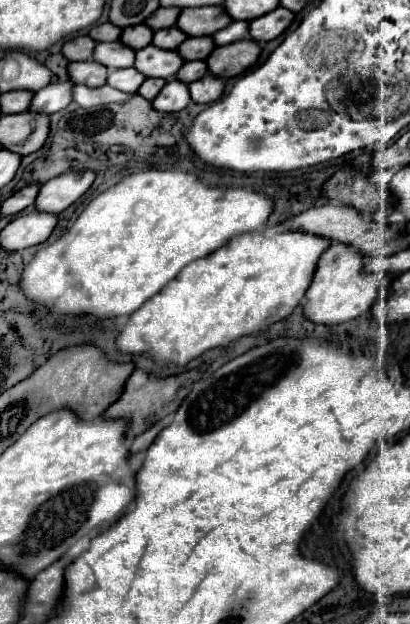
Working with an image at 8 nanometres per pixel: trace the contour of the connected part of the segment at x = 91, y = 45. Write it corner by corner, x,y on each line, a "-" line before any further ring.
79,35
79,37
73,37
73,39
65,41
63,55
69,61
89,61
93,57
95,45
97,43
89,35

